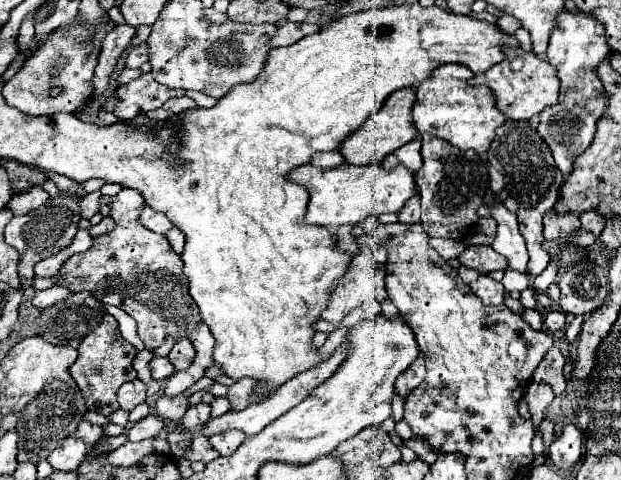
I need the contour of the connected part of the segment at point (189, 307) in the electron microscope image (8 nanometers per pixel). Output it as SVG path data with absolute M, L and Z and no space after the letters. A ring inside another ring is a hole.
M121 189L111 201L113 201L111 203L111 217L113 217L117 227L111 233L95 237L91 249L77 253L75 257L69 257L63 263L63 269L59 271L61 277L57 277L57 283L67 287L73 293L89 291L95 295L97 301L123 309L127 315L131 315L135 319L137 329L139 329L139 337L145 343L145 347L149 351L155 351L167 335L181 339L185 335L183 327L187 323L201 323L201 317L199 317L195 301L189 295L189 283L187 283L187 277L183 273L181 257L177 253L173 253L165 235L157 235L157 233L145 229L139 222L141 211L146 205L143 197L135 189Z

